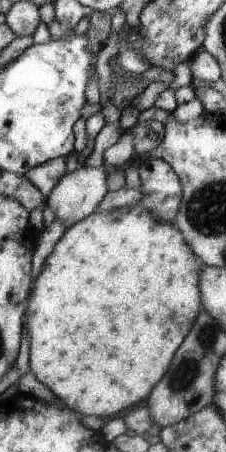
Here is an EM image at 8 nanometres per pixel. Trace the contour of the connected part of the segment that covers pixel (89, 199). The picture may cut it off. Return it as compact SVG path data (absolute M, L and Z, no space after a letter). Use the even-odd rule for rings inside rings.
M104 164L98 168L84 165L79 170L68 171L54 186L46 204L54 209L56 219L59 219L66 229L97 210L109 192L108 170Z

